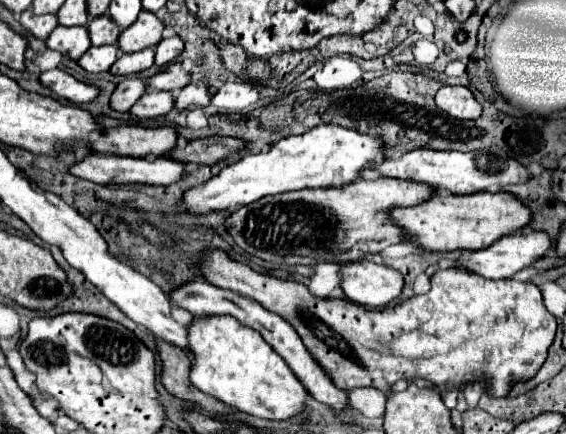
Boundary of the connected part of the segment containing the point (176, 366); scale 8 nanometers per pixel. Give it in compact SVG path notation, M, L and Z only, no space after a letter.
M157 340L157 354L161 358L161 382L165 390L185 402L199 404L209 414L227 414L229 408L209 394L203 394L189 382L189 356L179 346Z

